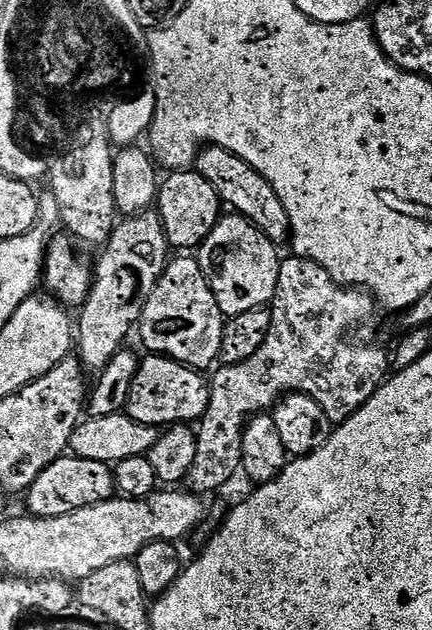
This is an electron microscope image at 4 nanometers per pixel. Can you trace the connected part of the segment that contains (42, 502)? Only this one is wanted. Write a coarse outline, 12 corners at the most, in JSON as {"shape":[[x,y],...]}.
{"shape":[[62,456],[27,491],[28,513],[58,518],[107,502],[110,463]]}

